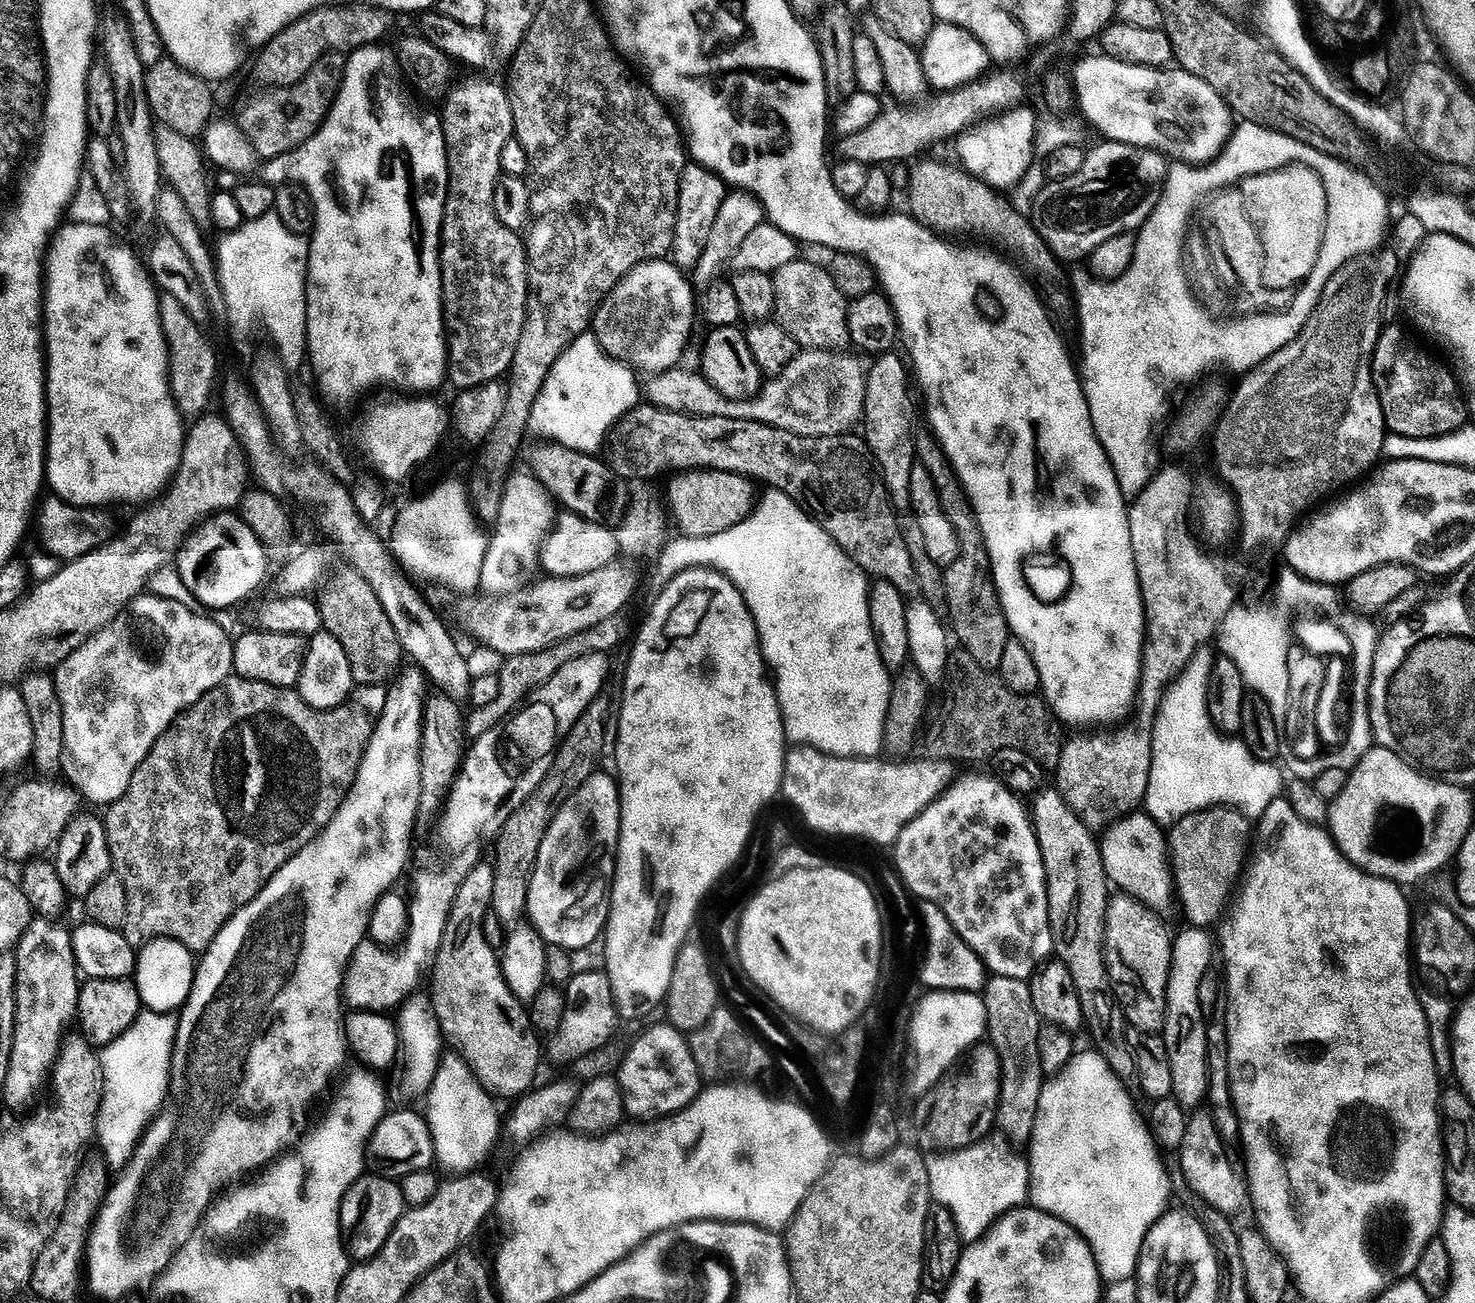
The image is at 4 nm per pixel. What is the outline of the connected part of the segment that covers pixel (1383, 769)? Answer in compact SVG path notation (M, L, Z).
M1376 746L1364 760L1361 760L1349 775L1348 785L1345 786L1343 794L1331 801L1332 813L1328 816L1327 827L1337 848L1355 868L1360 868L1367 876L1376 876L1379 880L1388 880L1391 884L1401 886L1408 886L1410 878L1410 886L1414 886L1415 871L1427 871L1432 874L1436 869L1447 869L1450 862L1440 860L1440 856L1432 860L1431 854L1422 854L1422 850L1418 850L1418 854L1421 855L1416 858L1416 862L1396 864L1368 850L1368 842L1372 838L1372 826L1384 800L1414 808L1418 816L1424 816L1424 812L1432 812L1432 816L1436 816L1436 796L1432 796L1432 792L1436 792L1436 788L1432 788L1436 780L1417 770L1399 751L1396 752Z

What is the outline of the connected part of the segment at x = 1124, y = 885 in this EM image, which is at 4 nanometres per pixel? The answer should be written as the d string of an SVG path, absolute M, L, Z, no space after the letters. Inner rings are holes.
M1147 814L1125 816L1111 825L1103 836L1099 843L1107 877L1115 887L1117 884L1121 893L1131 893L1153 910L1163 910L1171 900L1173 903L1174 877L1168 836L1154 817Z

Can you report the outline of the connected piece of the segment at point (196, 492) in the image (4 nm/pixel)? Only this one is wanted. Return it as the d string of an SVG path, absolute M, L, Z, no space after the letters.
M201 415L187 433L180 471L168 488L172 496L176 496L176 500L167 500L168 512L172 512L172 516L200 517L200 512L208 514L208 508L216 508L224 514L228 508L239 509L250 491L248 455L236 436L236 430L226 419L218 420L212 415Z

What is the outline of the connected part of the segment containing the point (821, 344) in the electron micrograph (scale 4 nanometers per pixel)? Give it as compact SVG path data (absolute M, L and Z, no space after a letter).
M799 258L782 265L775 273L774 283L789 322L809 340L813 349L844 350L852 344L850 300L830 271L812 263L811 259Z

